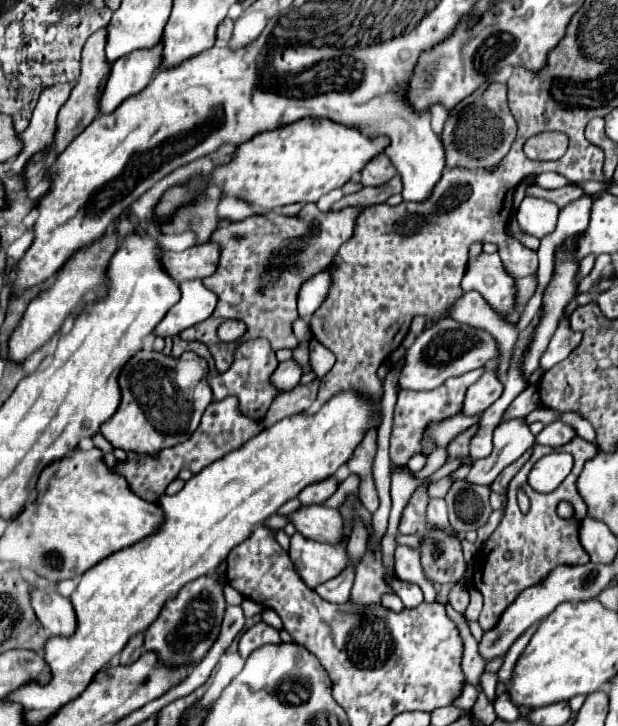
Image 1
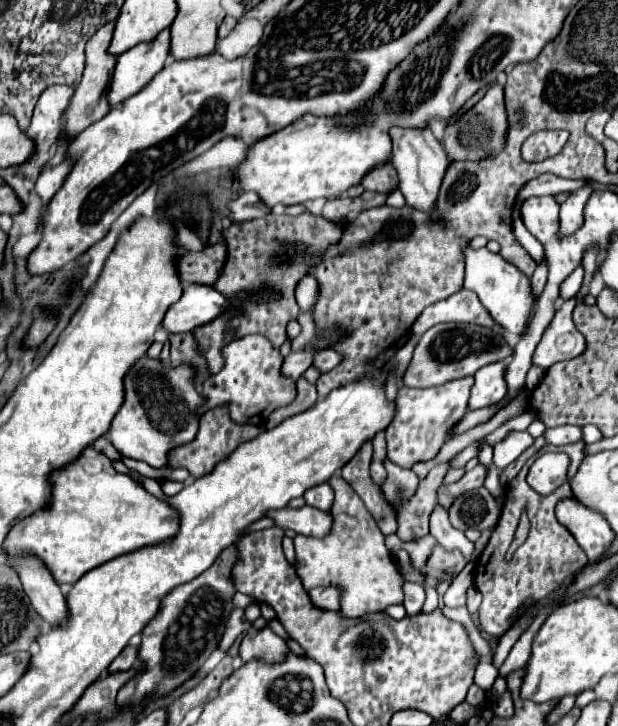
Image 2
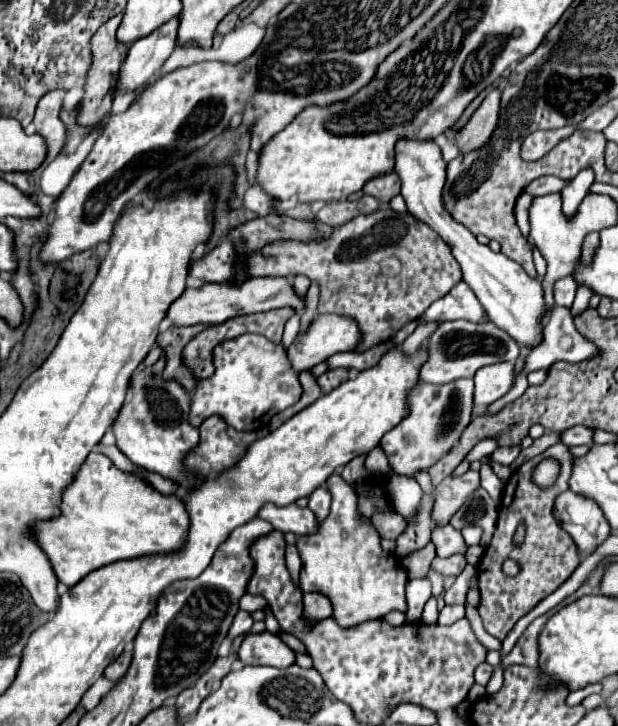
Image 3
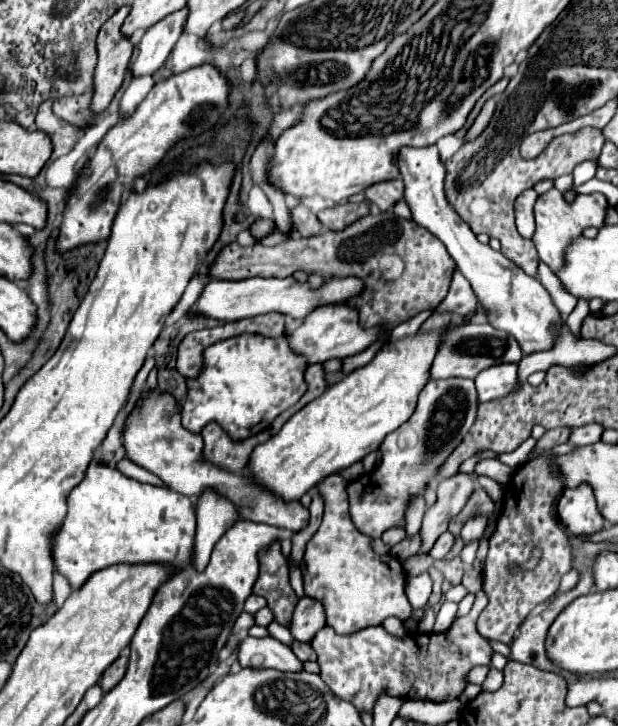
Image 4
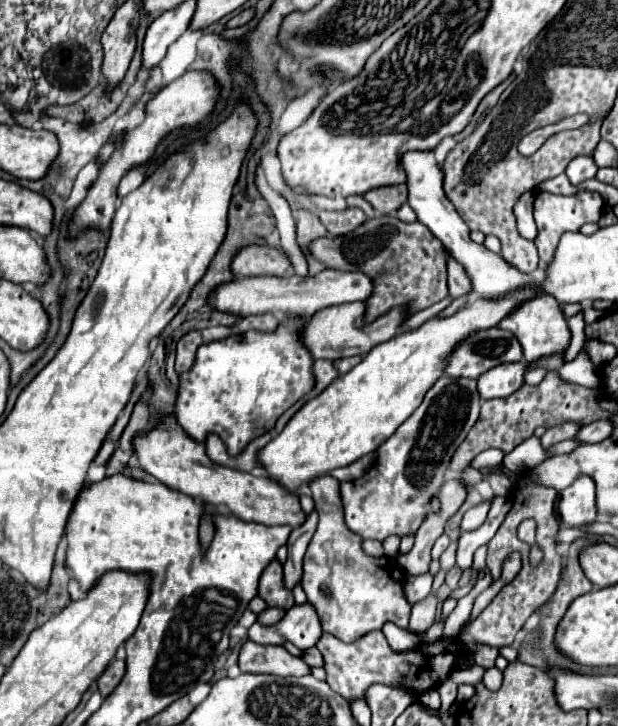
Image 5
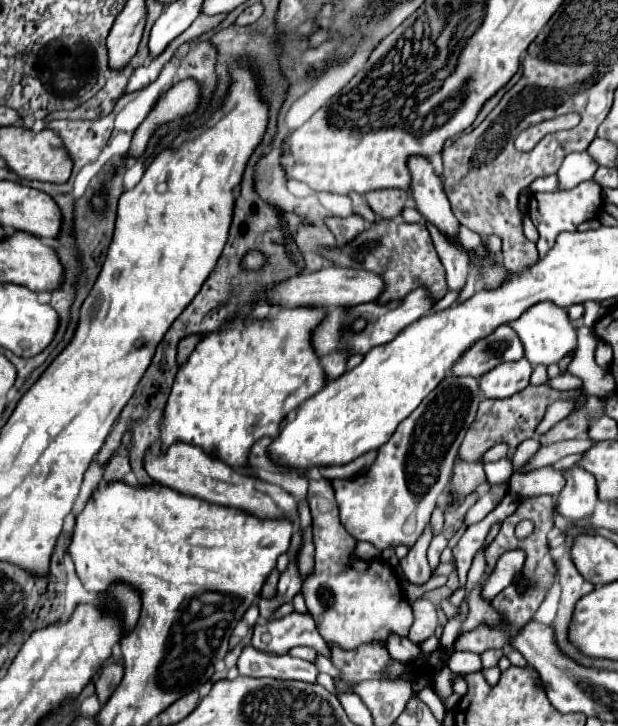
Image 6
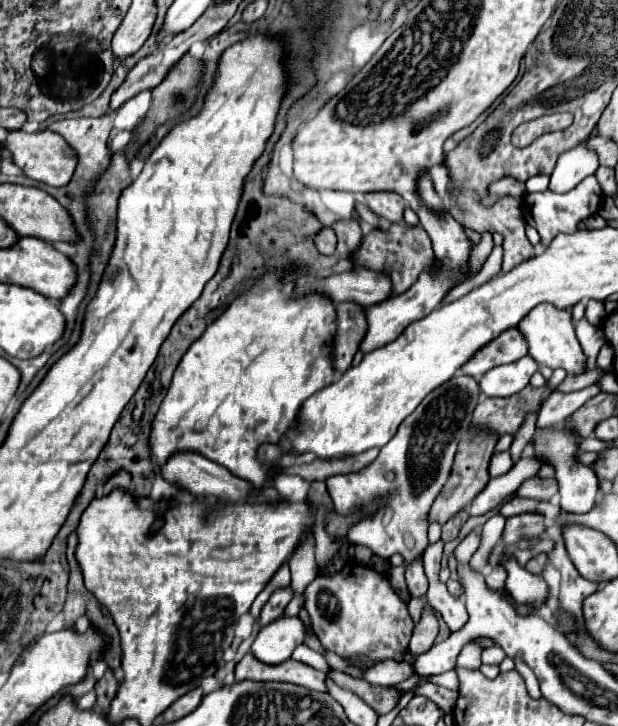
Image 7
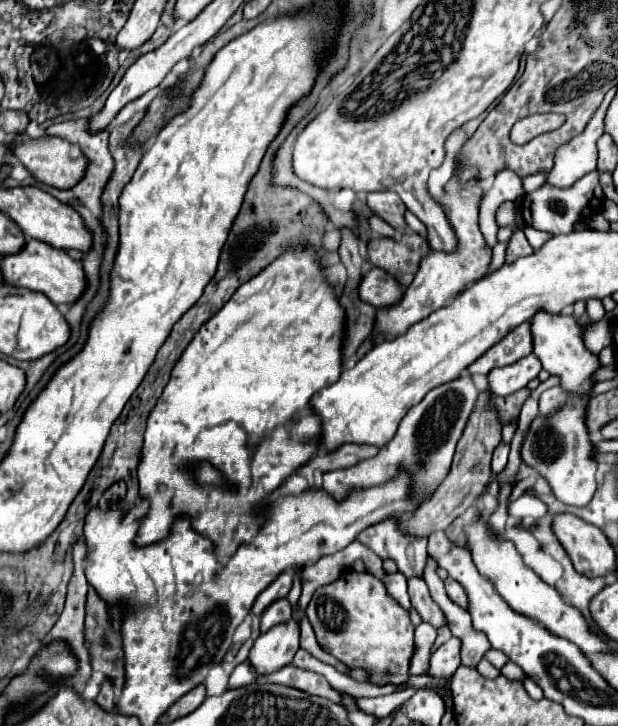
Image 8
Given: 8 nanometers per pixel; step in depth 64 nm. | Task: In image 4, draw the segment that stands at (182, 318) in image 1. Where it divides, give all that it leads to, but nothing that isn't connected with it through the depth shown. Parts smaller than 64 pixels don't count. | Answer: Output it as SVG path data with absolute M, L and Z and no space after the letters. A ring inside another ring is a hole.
M292 276L290 278L246 278L246 280L212 280L198 300L186 310L188 316L206 316L220 322L232 322L242 318L252 318L268 312L282 312L292 316L294 320L304 320L314 308L324 304L334 304L334 300L346 300L348 296L356 296L362 290L362 280L358 278L334 278L324 282L316 292L310 290L308 282L300 284Z

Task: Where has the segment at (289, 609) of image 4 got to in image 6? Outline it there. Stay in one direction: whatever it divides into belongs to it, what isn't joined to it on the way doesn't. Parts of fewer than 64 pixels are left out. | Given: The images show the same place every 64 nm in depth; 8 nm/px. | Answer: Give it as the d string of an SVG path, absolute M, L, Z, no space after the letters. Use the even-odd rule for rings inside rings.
M274 568L274 572L270 572L270 576L266 578L266 584L262 586L262 592L260 592L260 598L268 598L268 592L270 592L270 596L274 598L276 596L276 586L278 586L278 576L280 576L280 572Z

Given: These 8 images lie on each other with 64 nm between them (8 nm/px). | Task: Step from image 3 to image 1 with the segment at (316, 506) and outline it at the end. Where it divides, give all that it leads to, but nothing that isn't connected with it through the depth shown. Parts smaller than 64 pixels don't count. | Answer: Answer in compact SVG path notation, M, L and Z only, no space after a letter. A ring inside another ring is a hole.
M330 476L326 480L320 480L320 482L314 482L314 484L308 484L298 494L298 500L302 504L322 504L324 500L328 500L336 492L338 484L340 484L340 480L336 476Z

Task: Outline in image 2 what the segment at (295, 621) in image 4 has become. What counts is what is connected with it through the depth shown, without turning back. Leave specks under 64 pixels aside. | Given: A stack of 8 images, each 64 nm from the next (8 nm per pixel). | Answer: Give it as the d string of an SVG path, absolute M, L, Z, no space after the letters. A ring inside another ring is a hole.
M326 586L326 588L312 588L310 598L316 606L326 608L326 610L338 610L340 608L340 596L342 590L338 586Z

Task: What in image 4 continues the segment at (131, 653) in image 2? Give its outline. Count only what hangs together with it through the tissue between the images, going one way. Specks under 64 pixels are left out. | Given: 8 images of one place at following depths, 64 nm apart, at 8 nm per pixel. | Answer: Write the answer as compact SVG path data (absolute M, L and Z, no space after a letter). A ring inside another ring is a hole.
M122 654L114 664L110 664L110 668L106 668L106 672L102 674L102 688L108 692L108 690L112 690L122 678L124 678L124 672L126 672L126 668L128 668L128 656L126 654Z

